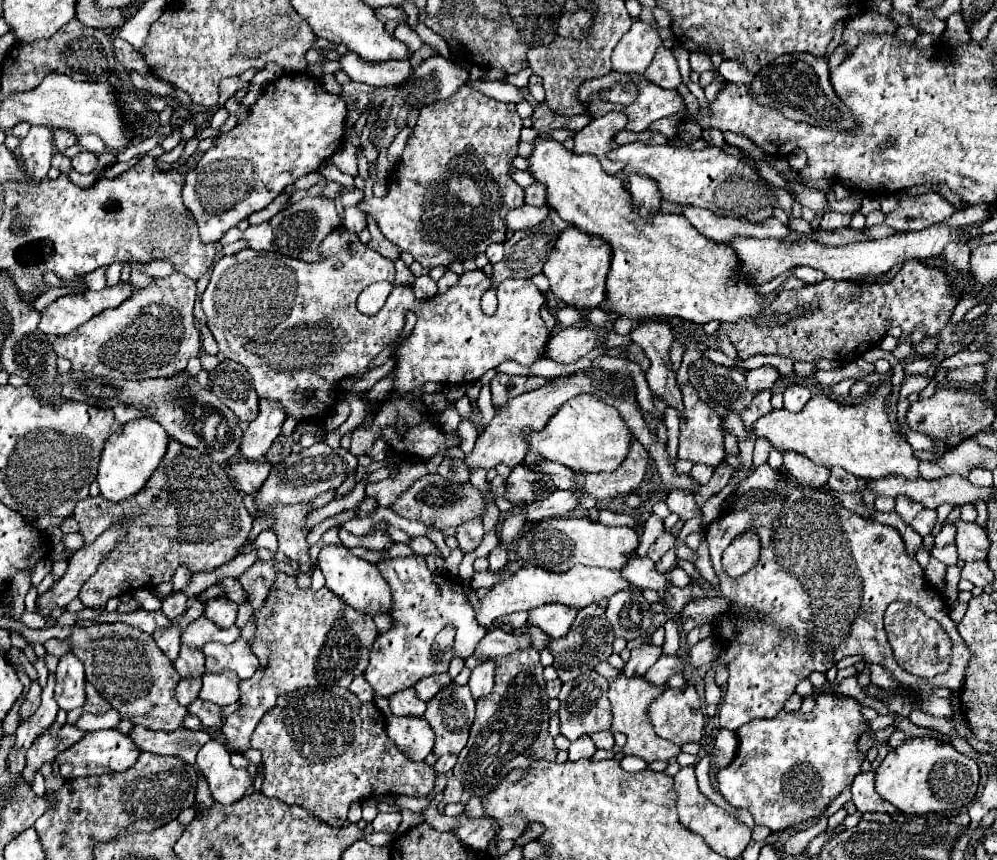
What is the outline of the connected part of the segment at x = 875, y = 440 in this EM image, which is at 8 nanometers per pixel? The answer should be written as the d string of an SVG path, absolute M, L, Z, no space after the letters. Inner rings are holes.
M886 380L870 398L858 406L842 406L826 396L812 396L802 412L772 410L752 424L758 438L766 438L778 452L798 452L808 456L818 466L842 466L856 478L884 478L892 472L902 476L918 476L918 460L912 456L912 448L896 434L884 412L884 396L890 394L890 380Z

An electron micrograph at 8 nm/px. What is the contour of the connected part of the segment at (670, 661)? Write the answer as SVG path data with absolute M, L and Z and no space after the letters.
M662 656L658 658L650 670L642 676L646 682L658 686L658 684L666 684L668 676L674 674L676 670L684 670L684 658L678 658L678 656Z

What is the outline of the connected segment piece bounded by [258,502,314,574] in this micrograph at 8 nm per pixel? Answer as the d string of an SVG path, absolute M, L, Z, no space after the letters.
M308 502L276 508L276 512L258 512L258 516L268 514L276 518L276 524L272 530L278 534L278 552L298 562L304 574L312 574L314 570L314 562L310 560L308 542L306 542L306 536L310 530L306 526L306 518L310 512L312 508Z

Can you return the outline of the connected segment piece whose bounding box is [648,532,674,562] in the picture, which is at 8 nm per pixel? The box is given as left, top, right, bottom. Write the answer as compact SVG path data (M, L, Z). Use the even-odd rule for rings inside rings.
M664 532L652 546L650 546L650 550L648 550L648 558L652 560L652 562L658 562L670 548L674 546L674 536L670 534L670 532Z

